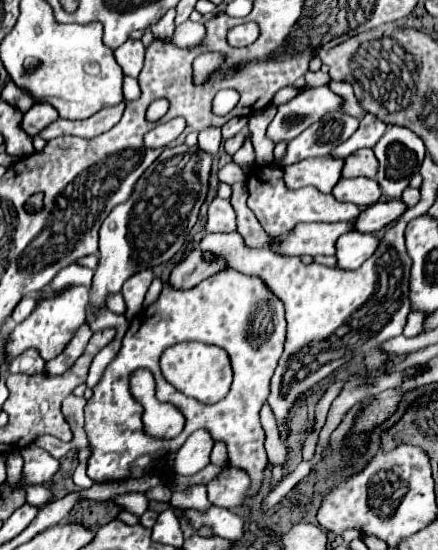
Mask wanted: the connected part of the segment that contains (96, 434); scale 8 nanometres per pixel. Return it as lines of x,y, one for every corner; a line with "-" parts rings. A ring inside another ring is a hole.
227,269
223,273
211,275
193,289
175,289
169,285
169,281
165,281
159,299
153,305
141,309
131,319
119,353
103,371
101,381
93,387
93,397
85,405
85,431
91,449
87,477
95,483
125,481
131,477
131,463
141,455
151,455
153,461
147,471
159,471
165,481
173,481
173,473
163,467
165,457
181,449
193,431
205,429
213,441
223,441
227,445
227,467
243,469
249,475
251,485
247,489
245,501
253,499
261,489
263,475
269,465
263,449
265,431
259,421
259,411
269,397
271,377
285,343
285,327
287,321
281,301
265,287
259,277
-
181,341
223,345
227,351
233,367
233,383
229,393
219,403
205,405
197,399
185,397
163,379
159,357
167,347
-
135,369
149,369
157,383
155,397
159,401
173,403
185,417
183,431
173,441
161,441
159,447
155,447
155,441
143,433
141,405
137,405
129,393
129,375

